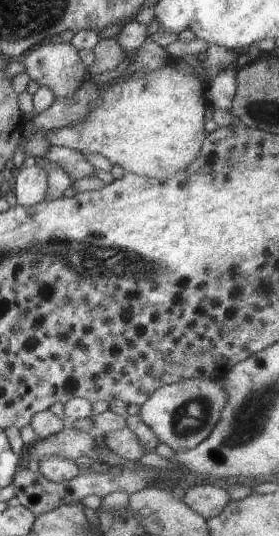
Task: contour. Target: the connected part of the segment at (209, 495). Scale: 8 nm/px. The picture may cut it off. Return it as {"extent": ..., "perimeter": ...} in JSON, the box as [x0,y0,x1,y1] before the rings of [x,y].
{"extent":[182,484,229,520],"perimeter":[[[208,484],[188,487],[182,497],[182,503],[187,508],[194,510],[204,520],[217,516],[226,502],[229,502],[227,493],[222,488],[216,488]]]}

